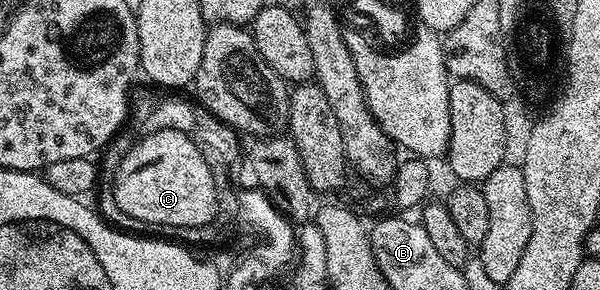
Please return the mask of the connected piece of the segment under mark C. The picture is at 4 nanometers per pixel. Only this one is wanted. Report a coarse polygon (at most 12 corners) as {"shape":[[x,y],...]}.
{"shape":[[150,131],[114,171],[138,223],[209,227],[220,187],[197,142]]}

